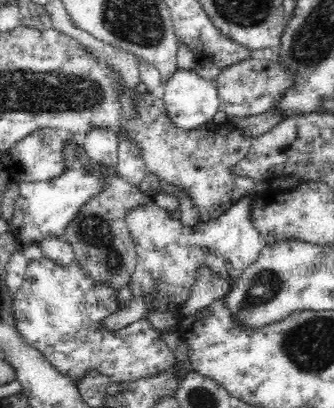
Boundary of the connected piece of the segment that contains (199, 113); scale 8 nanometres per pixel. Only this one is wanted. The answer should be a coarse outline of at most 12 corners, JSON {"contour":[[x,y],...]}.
{"contour":[[179,69],[163,86],[173,124],[212,123],[220,107],[214,81]]}

